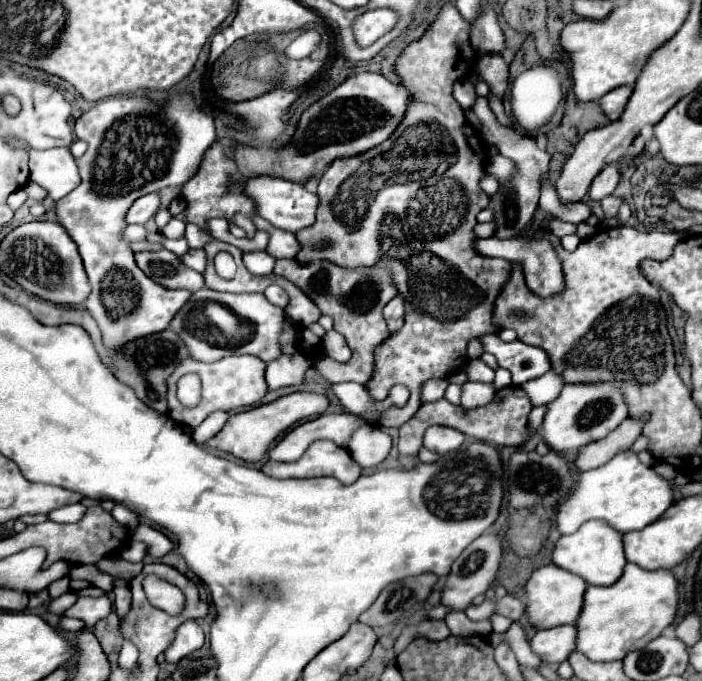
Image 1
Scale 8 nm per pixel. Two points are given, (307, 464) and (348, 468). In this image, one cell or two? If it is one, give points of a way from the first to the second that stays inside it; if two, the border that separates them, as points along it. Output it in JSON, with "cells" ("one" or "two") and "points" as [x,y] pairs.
{"cells":"one","points":[[329,460]]}

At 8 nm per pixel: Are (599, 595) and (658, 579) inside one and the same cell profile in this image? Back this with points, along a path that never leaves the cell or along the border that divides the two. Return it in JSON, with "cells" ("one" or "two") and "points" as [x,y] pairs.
{"cells":"one","points":[[618,594]]}

